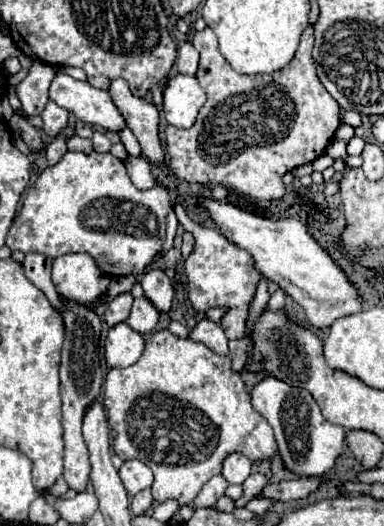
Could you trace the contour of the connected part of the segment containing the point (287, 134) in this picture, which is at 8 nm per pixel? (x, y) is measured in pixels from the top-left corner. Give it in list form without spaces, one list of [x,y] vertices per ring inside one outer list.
[[[210,27],[196,31],[192,37],[194,47],[200,47],[200,67],[196,79],[208,95],[208,101],[198,113],[196,123],[190,129],[176,129],[168,125],[166,129],[166,149],[170,155],[170,169],[178,179],[200,185],[228,185],[254,199],[280,199],[284,195],[282,175],[298,165],[314,161],[324,153],[326,145],[332,141],[338,129],[340,105],[330,97],[316,75],[312,61],[314,35],[312,27],[302,33],[298,51],[294,59],[280,71],[268,75],[240,75],[218,51],[218,39]]]

